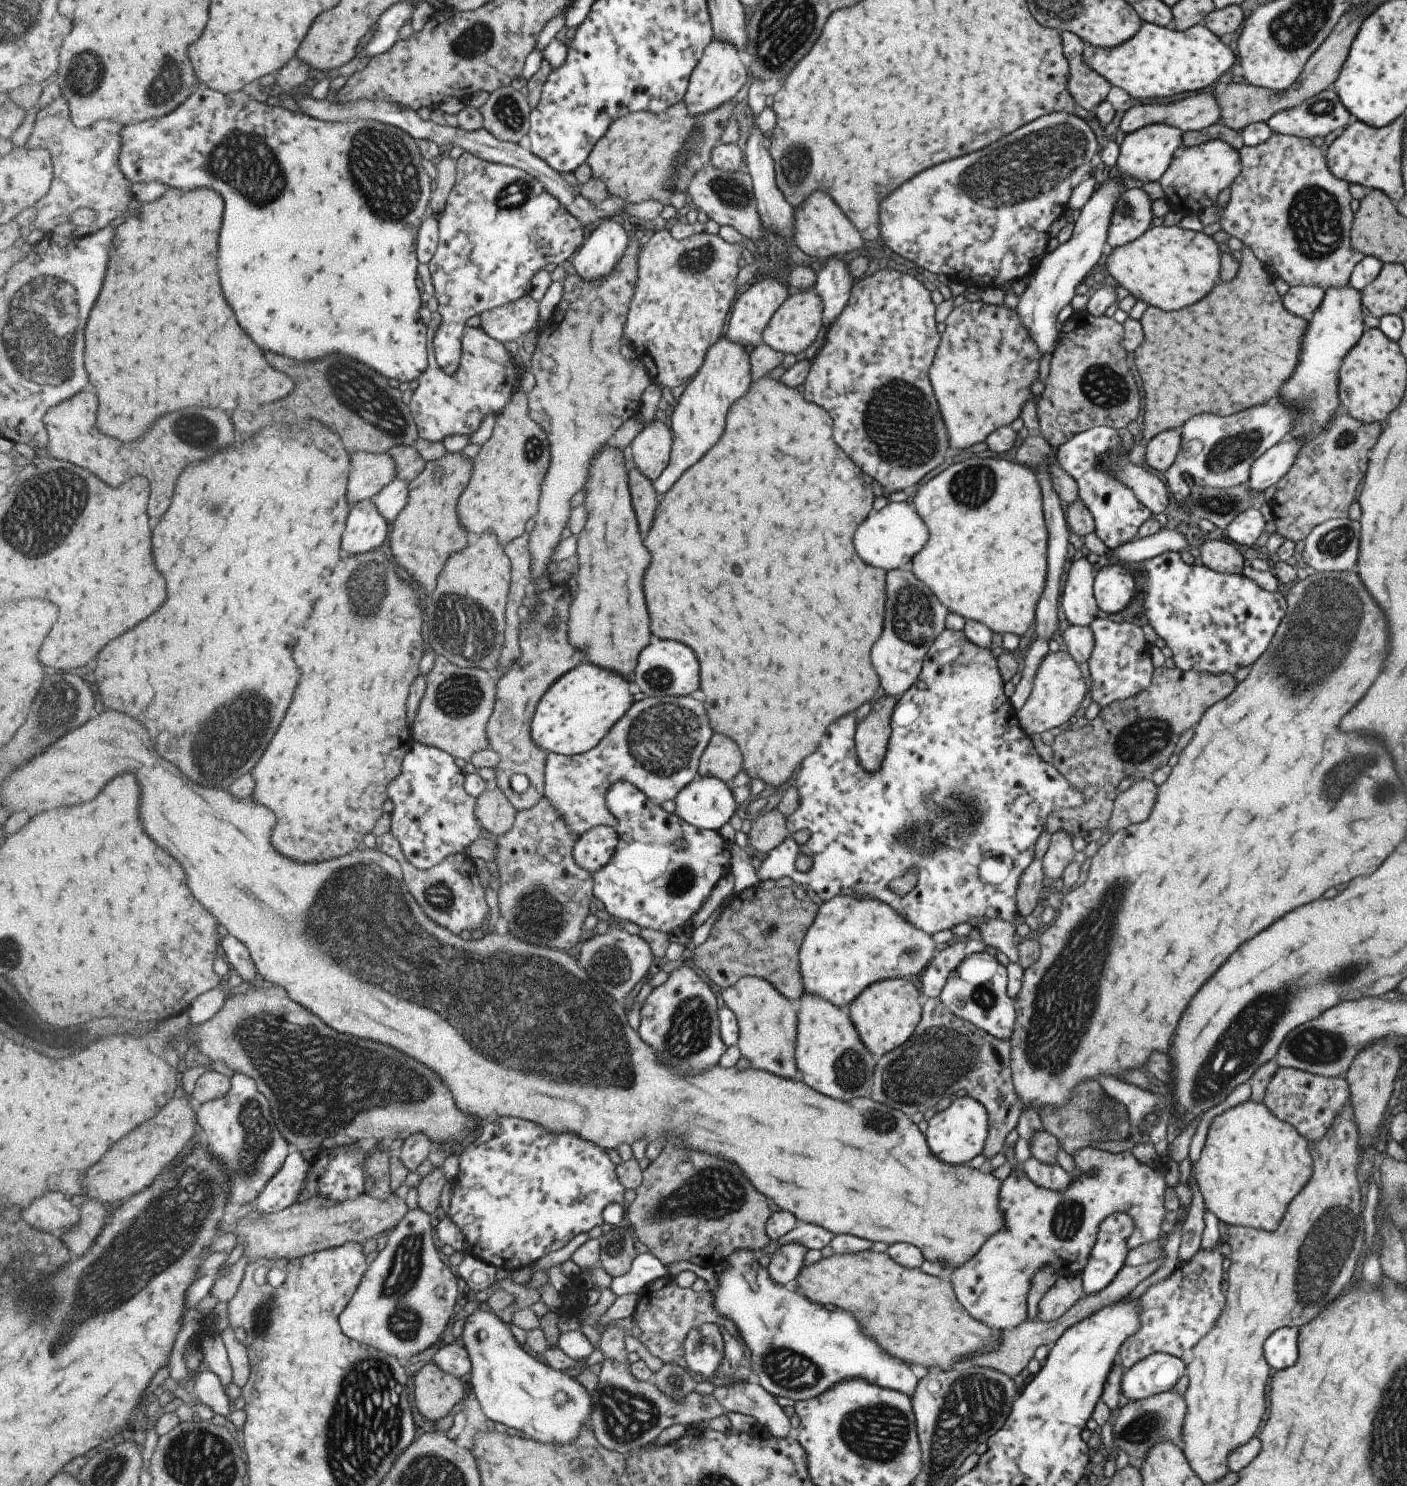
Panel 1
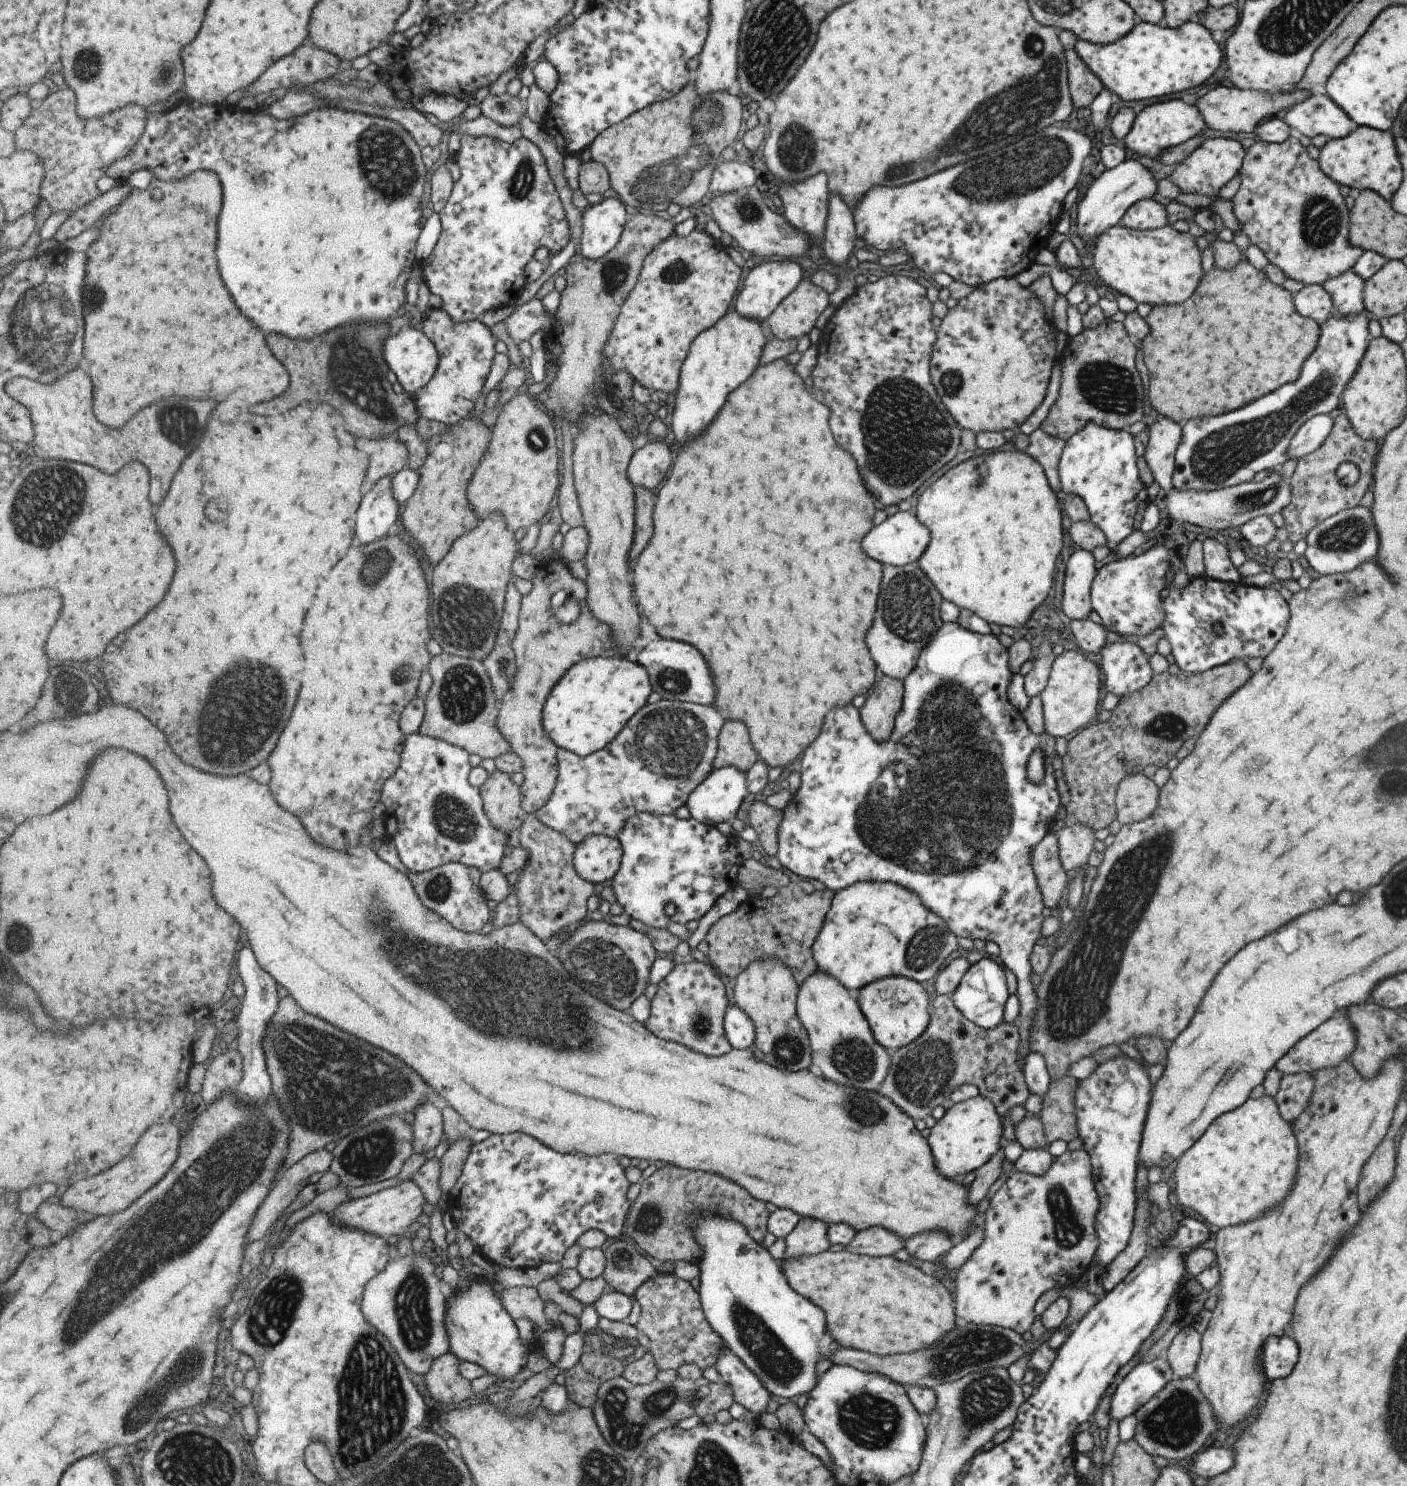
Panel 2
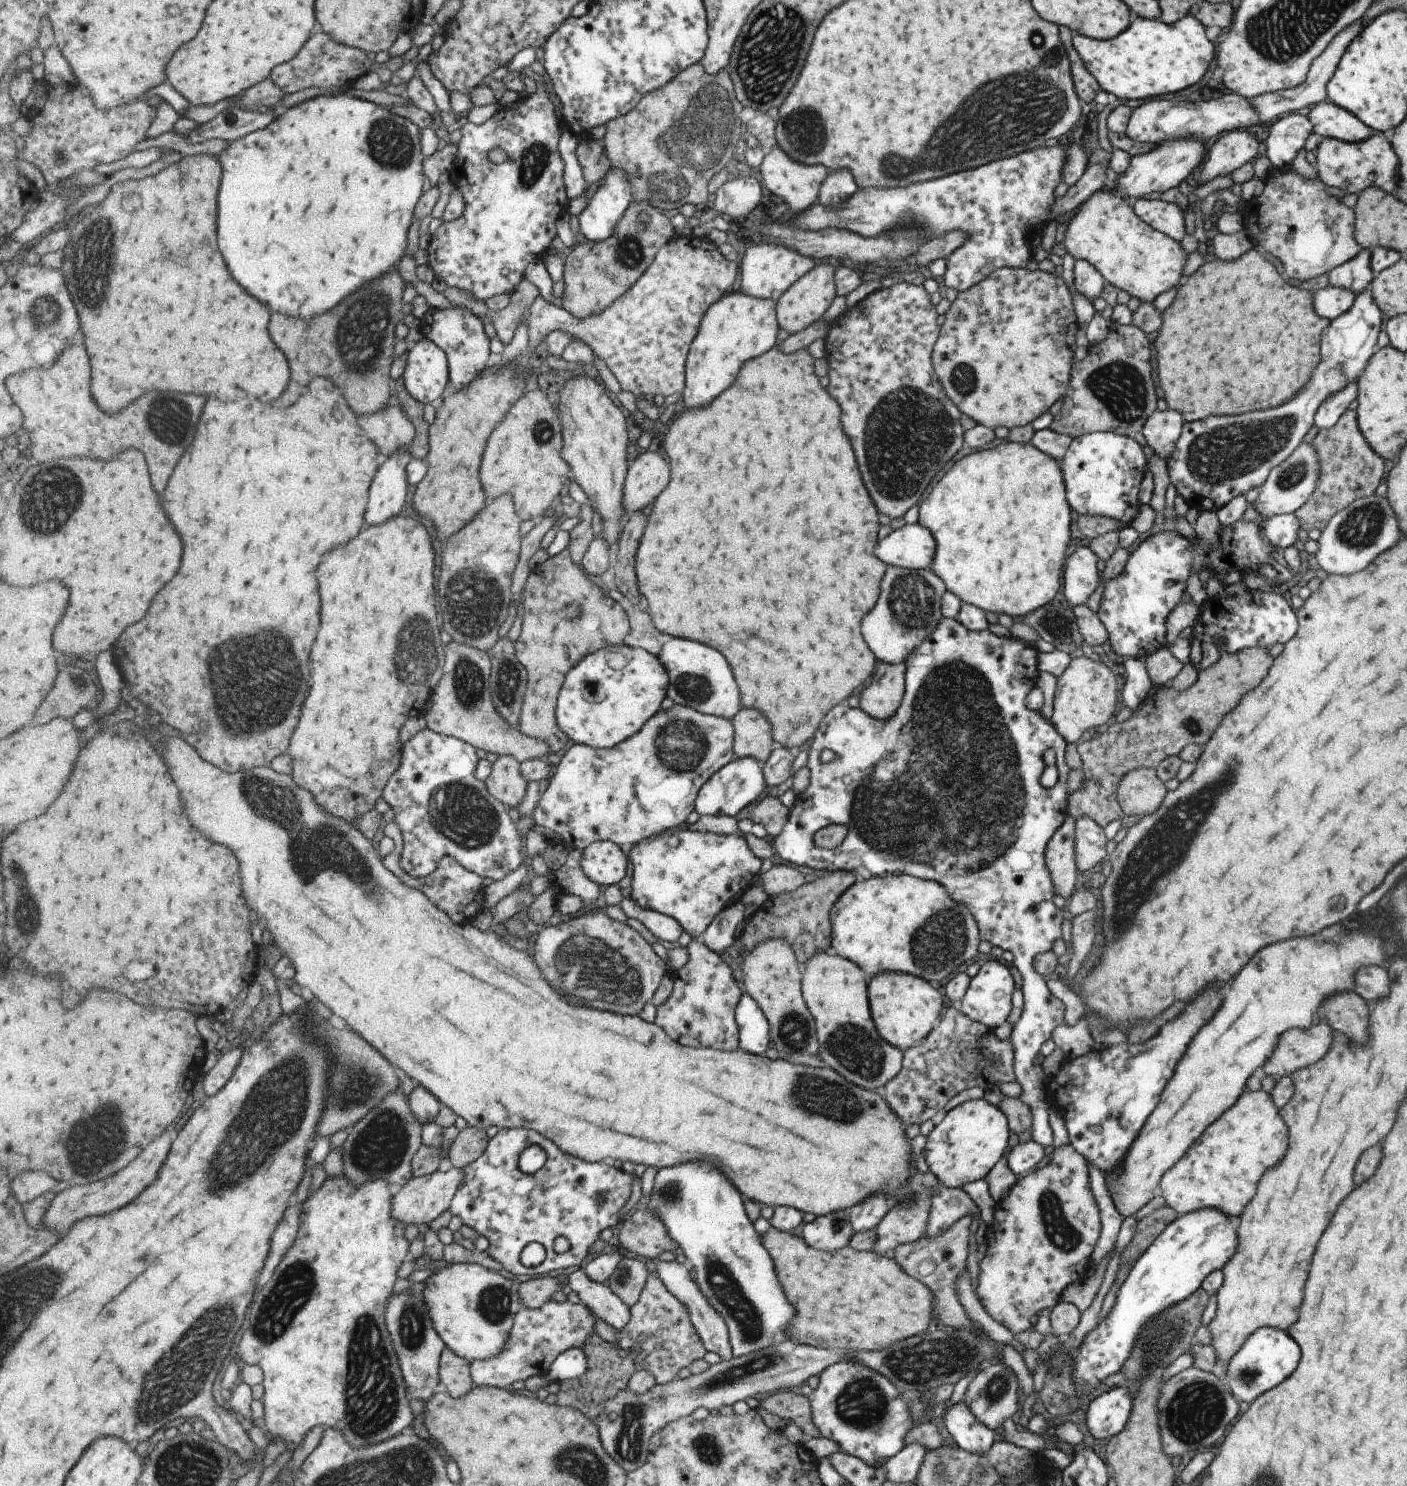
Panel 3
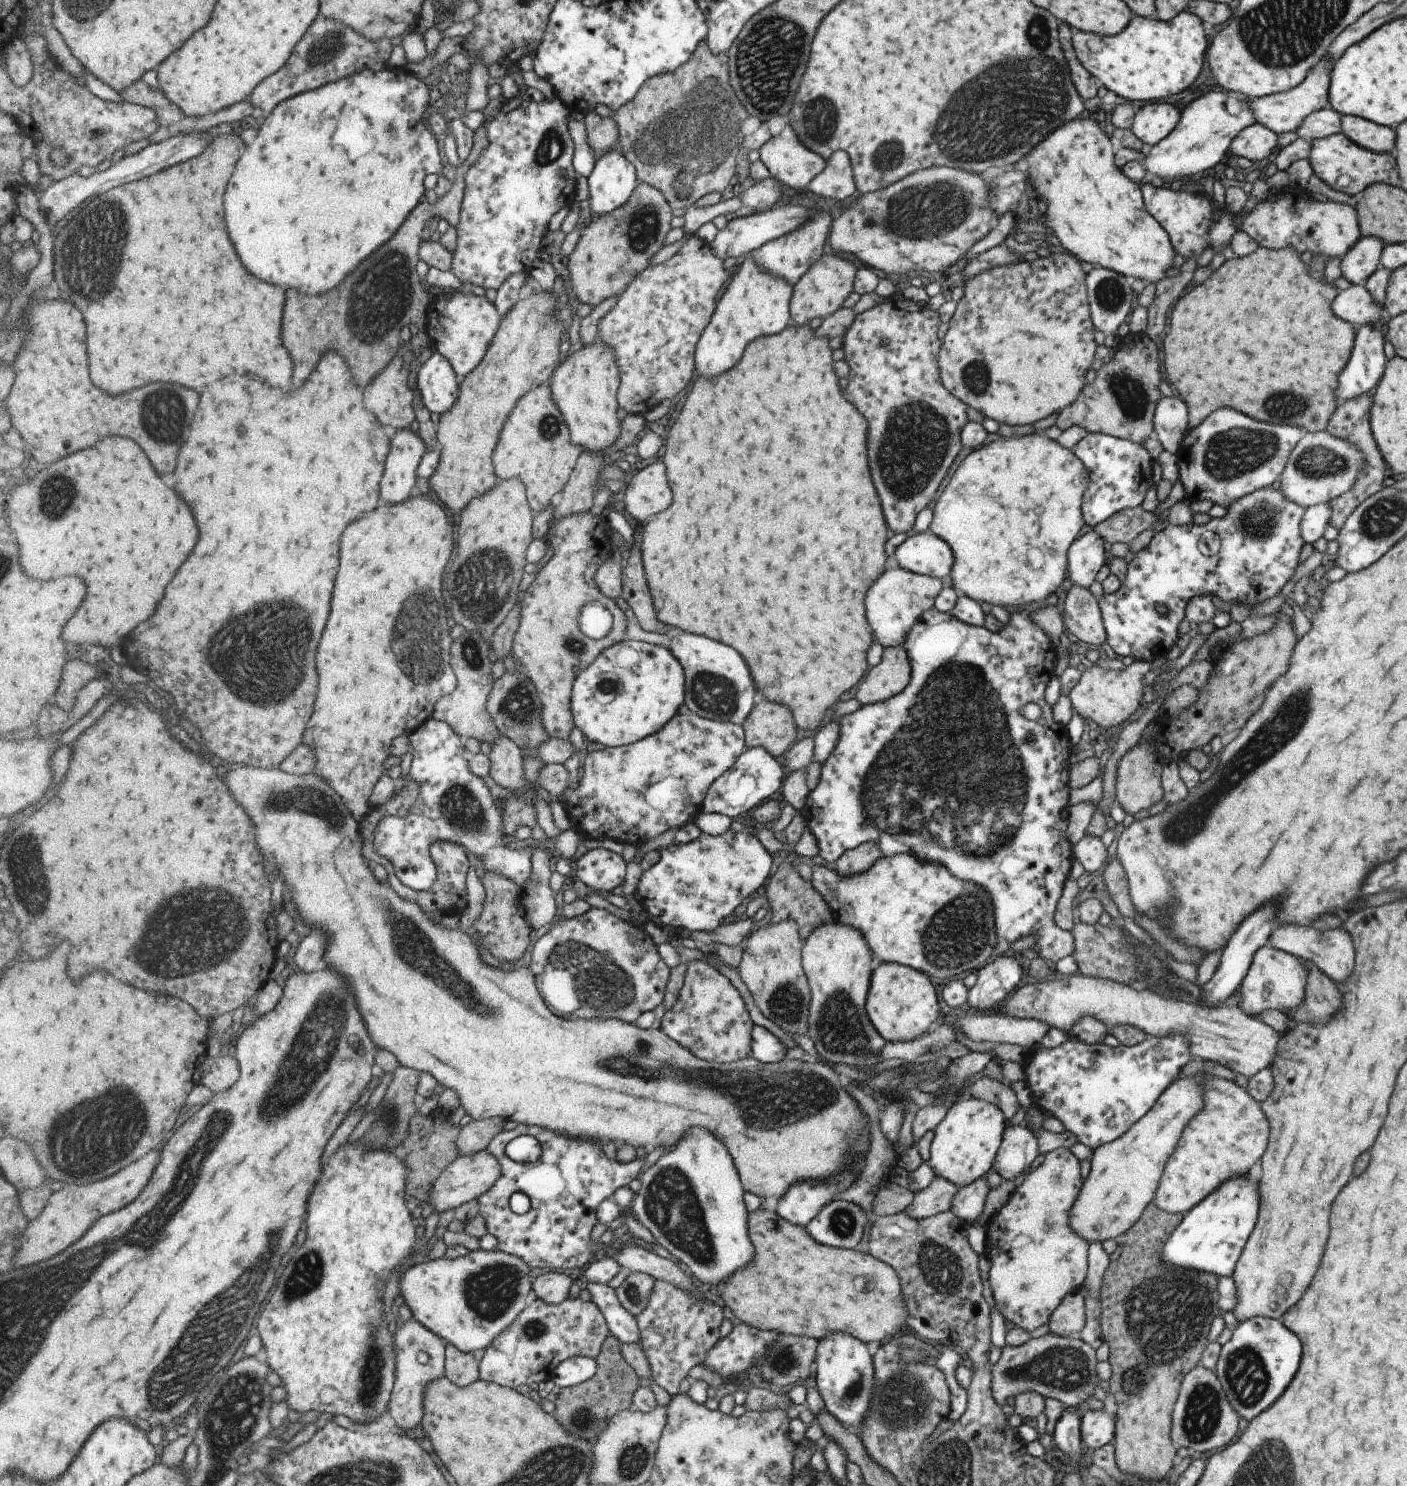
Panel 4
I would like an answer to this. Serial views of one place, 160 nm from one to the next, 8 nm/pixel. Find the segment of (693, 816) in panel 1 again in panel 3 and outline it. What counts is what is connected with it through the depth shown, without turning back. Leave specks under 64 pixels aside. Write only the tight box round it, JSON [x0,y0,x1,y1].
[696,757,766,816]

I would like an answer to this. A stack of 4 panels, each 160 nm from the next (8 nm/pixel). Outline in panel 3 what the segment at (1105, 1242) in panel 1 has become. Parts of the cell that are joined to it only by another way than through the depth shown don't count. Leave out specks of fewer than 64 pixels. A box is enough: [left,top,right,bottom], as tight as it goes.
[1046,982,1221,1176]

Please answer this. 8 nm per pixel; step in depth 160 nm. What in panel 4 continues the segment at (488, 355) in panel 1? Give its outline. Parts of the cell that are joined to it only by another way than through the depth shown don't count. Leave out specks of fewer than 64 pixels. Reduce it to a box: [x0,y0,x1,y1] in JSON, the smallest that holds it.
[426,288,504,379]

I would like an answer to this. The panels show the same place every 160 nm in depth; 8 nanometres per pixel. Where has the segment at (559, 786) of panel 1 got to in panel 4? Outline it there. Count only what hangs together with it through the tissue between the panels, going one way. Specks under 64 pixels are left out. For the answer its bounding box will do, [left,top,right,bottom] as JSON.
[563,711,744,845]

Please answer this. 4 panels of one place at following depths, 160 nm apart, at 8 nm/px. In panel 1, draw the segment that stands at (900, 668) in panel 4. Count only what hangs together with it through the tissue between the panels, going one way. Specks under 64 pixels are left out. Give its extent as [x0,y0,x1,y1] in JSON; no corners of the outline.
[855,695,896,772]

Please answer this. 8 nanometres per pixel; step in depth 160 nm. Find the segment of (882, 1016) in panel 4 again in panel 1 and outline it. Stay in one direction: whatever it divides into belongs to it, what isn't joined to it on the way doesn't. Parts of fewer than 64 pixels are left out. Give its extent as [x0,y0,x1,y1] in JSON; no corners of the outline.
[848,979,921,1058]

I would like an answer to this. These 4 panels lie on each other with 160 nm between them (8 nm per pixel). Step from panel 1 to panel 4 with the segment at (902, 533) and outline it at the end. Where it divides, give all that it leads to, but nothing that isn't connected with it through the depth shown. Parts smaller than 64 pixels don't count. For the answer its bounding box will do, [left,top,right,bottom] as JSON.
[889,530,953,579]

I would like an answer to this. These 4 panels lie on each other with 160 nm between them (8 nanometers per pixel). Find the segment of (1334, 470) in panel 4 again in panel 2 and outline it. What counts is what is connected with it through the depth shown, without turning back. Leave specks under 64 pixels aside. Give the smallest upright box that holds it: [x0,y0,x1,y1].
[1152,468,1291,531]

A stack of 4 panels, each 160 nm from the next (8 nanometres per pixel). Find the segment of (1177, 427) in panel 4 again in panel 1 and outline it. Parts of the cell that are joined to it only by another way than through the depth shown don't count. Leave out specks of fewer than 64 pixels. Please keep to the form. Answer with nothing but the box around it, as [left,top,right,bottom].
[1144,429,1180,473]

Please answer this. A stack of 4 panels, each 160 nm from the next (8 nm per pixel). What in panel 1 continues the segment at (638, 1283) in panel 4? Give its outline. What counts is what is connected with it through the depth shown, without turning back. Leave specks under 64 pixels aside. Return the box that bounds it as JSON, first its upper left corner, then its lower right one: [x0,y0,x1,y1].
[599,1225,639,1279]

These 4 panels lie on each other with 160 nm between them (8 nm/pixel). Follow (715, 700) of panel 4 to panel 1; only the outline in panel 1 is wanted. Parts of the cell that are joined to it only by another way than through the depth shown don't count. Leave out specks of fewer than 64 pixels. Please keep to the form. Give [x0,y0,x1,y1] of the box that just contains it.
[632,636,701,697]

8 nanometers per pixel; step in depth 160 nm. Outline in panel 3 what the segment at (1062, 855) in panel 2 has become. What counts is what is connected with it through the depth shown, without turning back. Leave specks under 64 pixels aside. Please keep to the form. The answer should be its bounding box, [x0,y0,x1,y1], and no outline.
[1073,816,1107,872]

